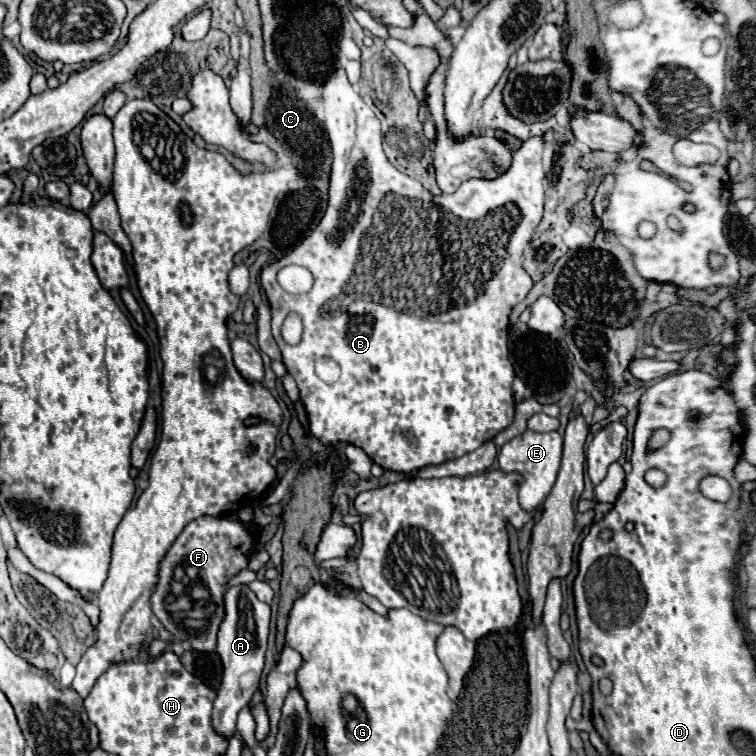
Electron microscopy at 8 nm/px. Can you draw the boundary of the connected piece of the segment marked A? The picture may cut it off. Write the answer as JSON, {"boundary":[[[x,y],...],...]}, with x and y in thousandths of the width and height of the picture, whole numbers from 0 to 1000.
{"boundary":[[[312,774],[299,782],[299,813],[296,827],[291,827],[291,843],[288,843],[288,866],[294,872],[296,890],[280,943],[283,967],[299,980],[310,975],[312,948],[317,938],[328,933],[341,909],[354,851],[354,827],[357,827],[357,800],[341,795],[341,790],[325,774]]]}

